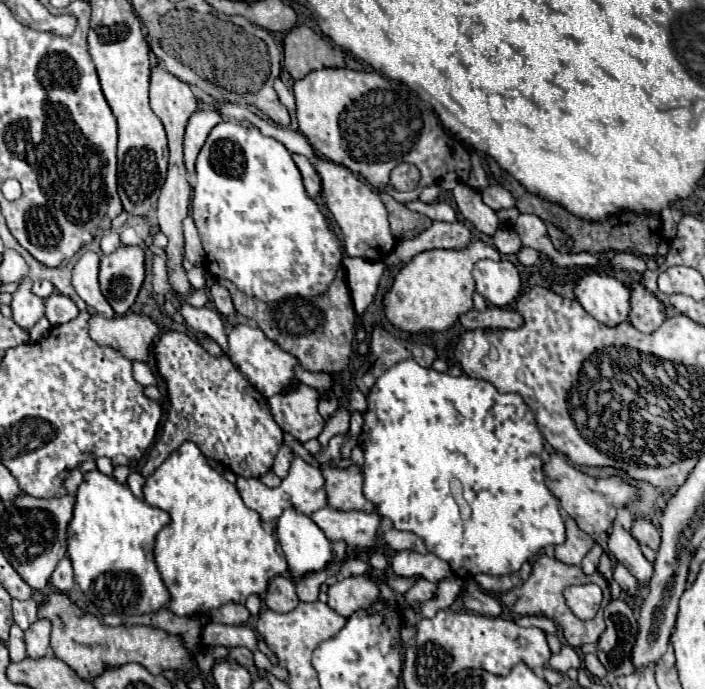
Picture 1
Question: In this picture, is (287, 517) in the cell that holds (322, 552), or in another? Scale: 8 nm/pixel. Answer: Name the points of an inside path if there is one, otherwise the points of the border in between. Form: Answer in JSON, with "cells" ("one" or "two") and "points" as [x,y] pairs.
{"cells":"one","points":[[318,553]]}

